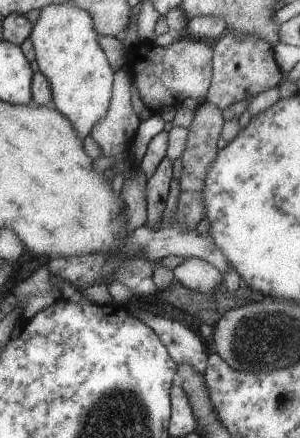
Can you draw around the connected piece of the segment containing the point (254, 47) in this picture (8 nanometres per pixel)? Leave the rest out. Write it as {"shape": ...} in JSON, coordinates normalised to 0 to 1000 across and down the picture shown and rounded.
{"shape":[[[760,71],[723,94],[710,135],[717,164],[690,217],[690,228],[740,251],[773,235],[837,226],[883,203],[913,201],[937,185],[937,158],[910,135],[903,100],[850,80],[783,80]]]}

